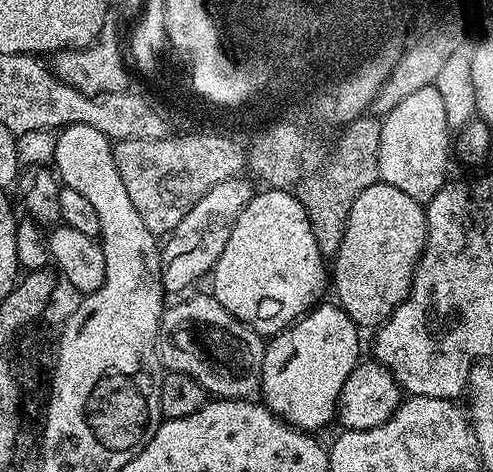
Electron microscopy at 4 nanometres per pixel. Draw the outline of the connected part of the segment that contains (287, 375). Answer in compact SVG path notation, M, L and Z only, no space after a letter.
M316 306L278 335L270 336L263 353L262 378L259 379L263 406L277 418L308 433L318 432L318 427L336 418L345 377L349 377L361 359L360 328L342 307L323 306Z

